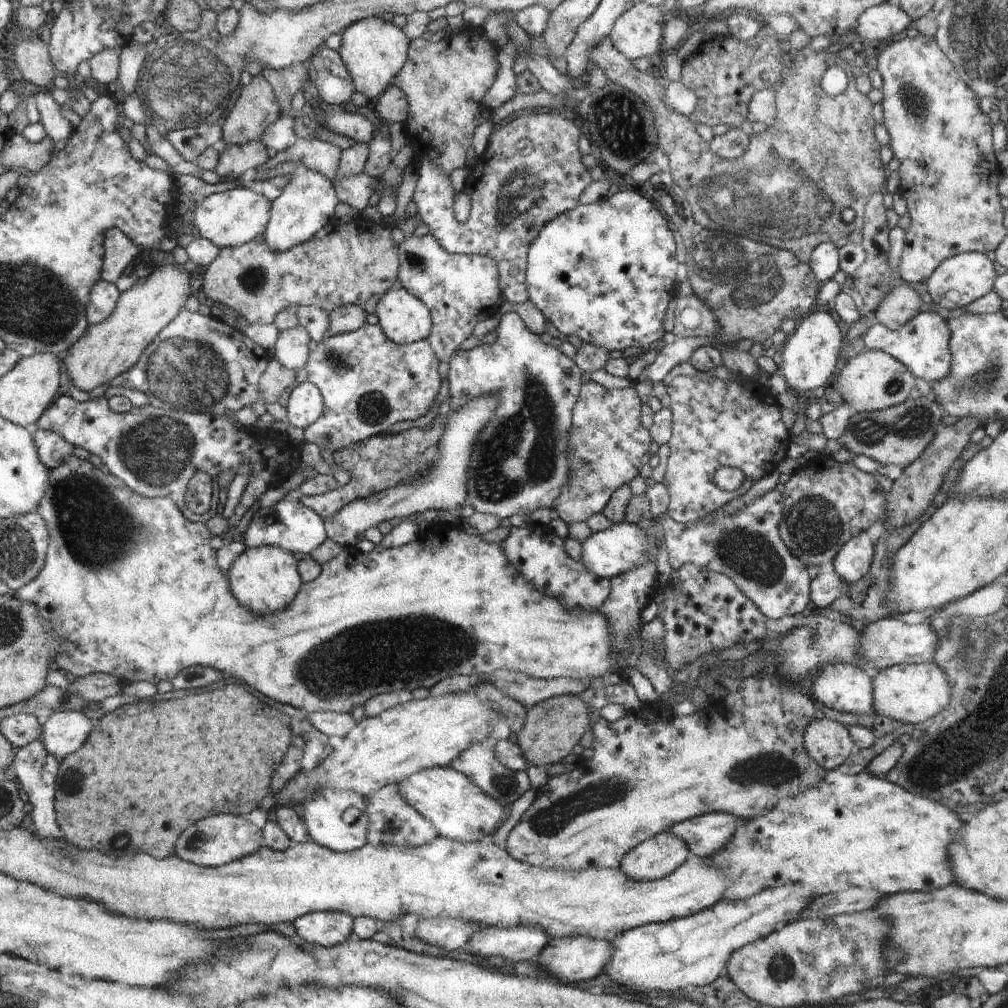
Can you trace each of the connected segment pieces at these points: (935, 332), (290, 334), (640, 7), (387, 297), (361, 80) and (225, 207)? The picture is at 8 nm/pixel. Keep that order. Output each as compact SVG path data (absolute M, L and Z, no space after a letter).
M924 308L912 320L909 320L897 331L887 329L882 323L874 323L863 336L865 349L868 351L884 351L901 362L915 378L922 378L930 384L937 383L949 375L952 362L949 347L950 329L946 320L935 312Z
M299 324L279 331L273 357L286 368L300 370L309 360L311 339L309 332Z
M640 1L616 19L609 37L631 61L648 58L662 48L667 18L660 7Z
M404 287L381 295L375 314L385 335L395 343L412 344L431 334L430 310Z
M370 17L352 24L341 36L339 53L353 78L355 90L364 94L368 100L380 96L392 78L401 72L404 62L407 62L406 52L409 50L406 32L388 18Z
M237 187L221 193L213 193L198 202L192 226L205 239L211 240L218 248L241 247L252 239L262 236L267 230L266 222L271 218L271 200L257 189Z

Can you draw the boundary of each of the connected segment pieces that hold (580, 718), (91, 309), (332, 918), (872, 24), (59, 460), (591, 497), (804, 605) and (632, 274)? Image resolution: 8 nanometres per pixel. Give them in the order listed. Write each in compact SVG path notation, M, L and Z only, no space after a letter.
M579 695L550 697L528 708L524 725L513 738L519 744L528 765L548 766L572 753L590 724L588 705Z
M99 280L91 289L89 304L87 305L87 316L90 326L104 323L112 316L120 300L121 292L115 284Z
M314 911L297 919L293 928L300 940L331 947L350 938L354 922L353 917L340 911Z
M890 3L868 7L857 22L857 34L869 41L888 43L892 36L913 25L911 18L900 8Z
M32 428L37 444L38 454L42 462L52 470L60 466L66 459L74 456L75 446L52 431Z
M592 380L582 384L569 436L569 483L552 506L554 516L566 523L586 521L601 512L615 490L638 475L653 441L640 423L640 407L633 386L608 390Z
M776 490L765 494L732 516L704 518L699 523L681 525L661 514L658 522L664 529L664 542L673 570L688 563L704 565L724 573L772 622L783 616L811 610L811 576L805 564L794 556L779 533L783 496Z
M632 190L619 191L610 197L604 197L598 202L589 205L578 205L570 212L557 216L558 220L554 220L554 224L546 224L546 232L542 232L542 236L538 236L538 240L534 239L534 248L530 249L530 272L525 272L525 276L530 276L530 296L529 301L538 308L538 310L550 320L552 324L566 337L578 336L584 343L595 344L597 347L612 350L620 350L623 352L630 346L642 347L648 350L648 344L660 340L664 336L664 328L662 328L662 320L664 314L668 310L670 304L670 292L676 292L674 288L674 280L676 280L676 246L674 246L674 236L668 228L666 218L658 212L658 208L648 202L646 198L642 198L640 194Z

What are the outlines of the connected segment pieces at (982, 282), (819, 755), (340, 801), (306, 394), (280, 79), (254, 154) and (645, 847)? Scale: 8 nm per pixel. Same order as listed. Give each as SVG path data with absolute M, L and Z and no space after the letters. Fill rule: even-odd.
M965 252L947 258L930 275L925 282L927 290L936 304L949 310L962 309L966 304L993 290L997 274L994 263L985 254L979 252Z
M827 717L815 718L806 727L803 743L810 758L827 771L838 769L860 749L842 723Z
M334 790L312 794L304 800L304 804L301 804L298 810L309 835L316 844L332 849L334 852L350 852L364 847L368 842L369 820L365 814L365 806L365 797L360 796L358 793ZM350 808L356 808L362 813L353 822L346 823L342 819L342 814Z
M310 381L300 383L284 396L288 412L288 422L296 428L305 429L321 418L325 410L324 396L321 389Z
M292 65L278 70L265 68L261 75L273 85L273 91L287 113L292 110L290 103L293 96L304 90L309 82L309 72L305 65Z
M261 140L241 145L221 144L218 147L220 153L215 172L220 178L238 179L246 170L257 169L270 158L266 149Z
M668 830L629 851L619 869L634 881L653 881L676 871L689 855L685 841Z

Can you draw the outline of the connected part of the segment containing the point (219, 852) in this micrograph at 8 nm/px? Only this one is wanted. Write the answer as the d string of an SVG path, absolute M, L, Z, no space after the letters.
M216 815L186 830L178 839L175 854L189 863L203 867L219 867L255 853L261 845L262 831L256 825L238 815Z

